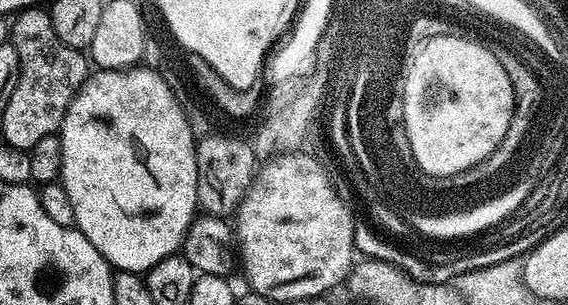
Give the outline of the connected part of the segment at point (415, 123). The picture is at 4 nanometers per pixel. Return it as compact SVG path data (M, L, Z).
M466 37L430 38L410 73L410 87L404 92L405 130L418 166L428 175L450 176L482 164L506 138L515 110L515 92L499 55L478 41Z

